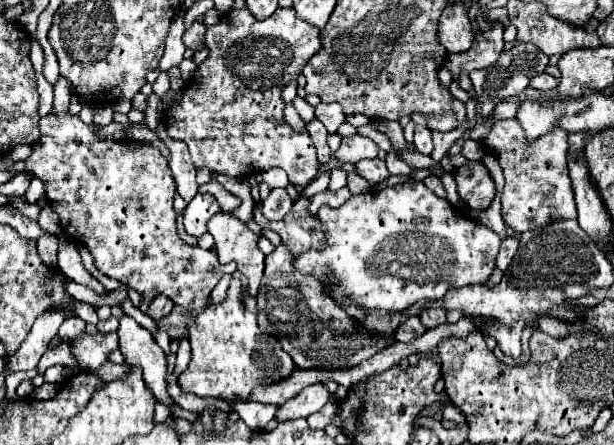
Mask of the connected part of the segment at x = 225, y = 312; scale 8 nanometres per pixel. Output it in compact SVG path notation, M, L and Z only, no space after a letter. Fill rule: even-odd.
M234 277L226 299L214 307L208 305L188 323L192 361L178 377L182 391L198 397L248 401L256 387L278 383L294 373L292 357L280 347L280 341L274 335L258 331L258 317L244 307L240 291L242 283L238 277Z

